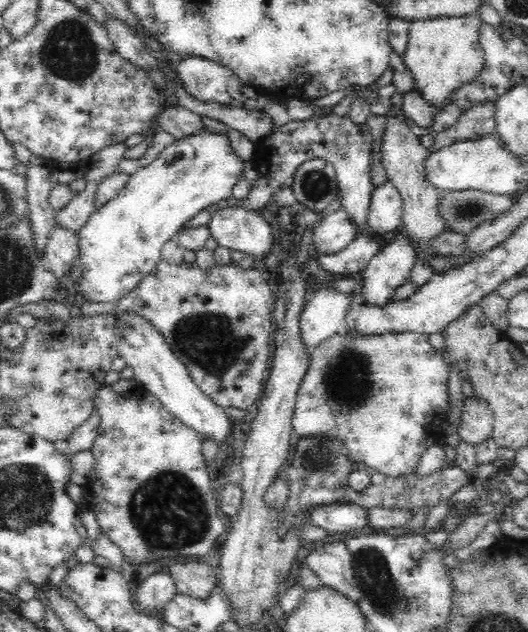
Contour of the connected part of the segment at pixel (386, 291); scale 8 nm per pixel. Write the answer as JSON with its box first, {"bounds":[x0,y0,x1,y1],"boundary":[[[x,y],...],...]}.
{"bounds":[361,231,418,308],"boundary":[[[401,231],[394,237],[392,242],[384,244],[363,269],[363,284],[361,284],[361,293],[363,293],[362,305],[370,308],[384,308],[393,301],[396,289],[400,287],[403,281],[410,277],[411,267],[417,263],[418,250],[409,237],[403,235]]]}

